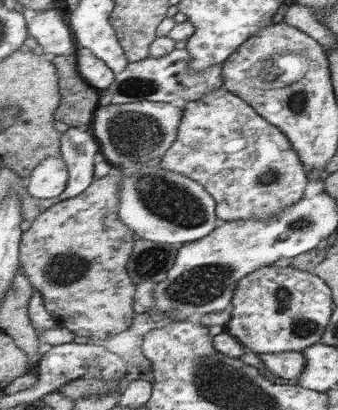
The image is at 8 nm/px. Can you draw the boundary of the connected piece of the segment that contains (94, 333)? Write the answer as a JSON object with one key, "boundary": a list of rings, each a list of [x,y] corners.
{"boundary":[[[117,169],[108,173],[106,176],[95,180],[81,195],[61,200],[57,205],[41,212],[31,223],[30,228],[23,232],[22,242],[20,245],[20,260],[25,273],[31,278],[33,285],[43,294],[46,308],[57,322],[64,328],[74,331],[76,335],[89,337],[92,339],[109,339],[117,333],[127,331],[128,327],[133,325],[136,311],[134,309],[134,297],[136,294],[137,284],[129,275],[128,265],[136,244],[136,235],[134,229],[128,226],[120,217],[120,193],[122,193],[122,181],[124,177],[119,174]]]}

